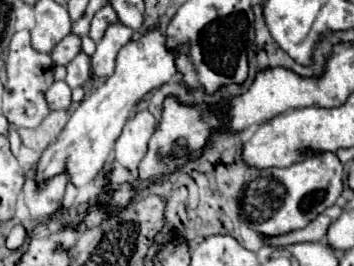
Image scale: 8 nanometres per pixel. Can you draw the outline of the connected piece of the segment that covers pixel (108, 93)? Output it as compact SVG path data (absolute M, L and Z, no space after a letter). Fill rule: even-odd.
M158 30L146 32L140 38L140 42L132 40L130 44L126 44L116 58L114 74L106 78L106 82L100 88L96 88L90 96L86 96L80 102L80 106L70 114L56 142L52 142L42 152L36 166L36 182L42 184L58 174L68 174L68 180L76 188L90 184L102 172L106 158L112 152L114 142L118 140L134 106L142 100L146 92L162 86L174 74L176 74L174 52L166 48L166 36L160 34Z

